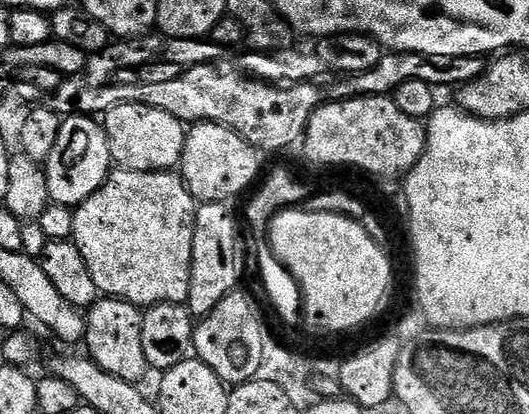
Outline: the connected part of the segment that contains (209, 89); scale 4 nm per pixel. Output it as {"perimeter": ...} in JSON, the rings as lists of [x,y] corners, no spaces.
{"perimeter":[[[395,51],[382,54],[379,65],[375,69],[365,71],[361,75],[350,75],[338,78],[338,83],[333,83],[326,89],[325,95],[317,88],[316,82],[294,83],[292,85],[278,85],[275,83],[265,83],[261,79],[254,79],[251,75],[246,75],[244,71],[233,67],[229,61],[220,63],[208,63],[182,70],[171,81],[158,81],[156,83],[138,82],[135,85],[123,85],[113,81],[104,87],[92,87],[81,77],[62,78],[57,90],[53,92],[47,105],[52,111],[64,117],[66,115],[88,115],[90,117],[100,116],[106,111],[115,109],[115,105],[124,103],[138,103],[147,105],[151,109],[163,109],[163,113],[171,113],[180,123],[192,125],[195,123],[218,123],[224,127],[230,127],[235,133],[239,133],[246,141],[252,143],[258,149],[266,147],[269,151],[281,151],[284,147],[289,147],[293,143],[293,138],[298,138],[299,133],[304,132],[309,123],[310,117],[315,113],[315,109],[322,103],[329,101],[340,101],[342,99],[360,99],[363,95],[383,95],[388,96],[396,91],[403,81],[427,81],[434,89],[450,87],[456,89],[464,83],[470,83],[478,79],[485,72],[487,63],[480,55],[464,55],[463,57],[435,57],[434,55],[424,55],[423,53],[411,53],[410,51]]]}

